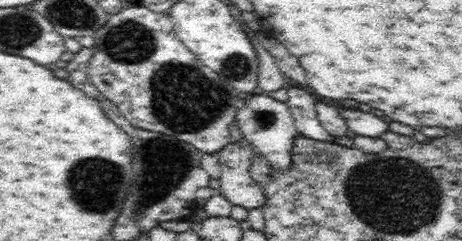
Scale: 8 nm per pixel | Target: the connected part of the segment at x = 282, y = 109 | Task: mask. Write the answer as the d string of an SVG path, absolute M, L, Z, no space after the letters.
M265 93L251 96L239 104L235 119L235 124L243 133L243 138L255 146L256 152L261 153L264 160L267 160L272 168L276 170L289 170L291 168L291 164L293 164L292 148L297 131L295 123L293 123L293 115L291 115L289 106L285 102L279 102Z

